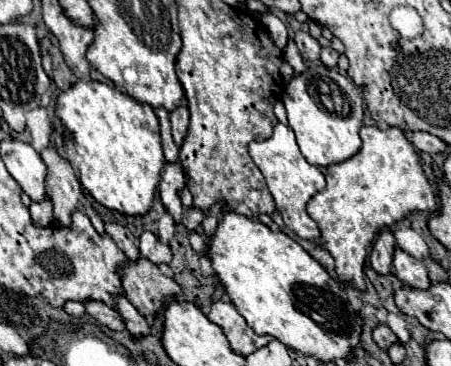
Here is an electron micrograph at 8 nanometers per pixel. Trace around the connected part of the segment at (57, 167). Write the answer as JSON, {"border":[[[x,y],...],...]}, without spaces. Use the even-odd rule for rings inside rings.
{"border":[[[45,148],[41,151],[41,159],[47,165],[47,179],[45,179],[45,187],[47,187],[47,195],[51,197],[55,209],[55,221],[61,225],[69,225],[69,215],[73,211],[81,211],[85,215],[89,215],[93,227],[103,233],[103,221],[97,215],[97,211],[91,207],[91,203],[87,201],[83,187],[79,183],[79,179],[75,177],[73,167],[59,157],[59,153],[55,148]]]}

